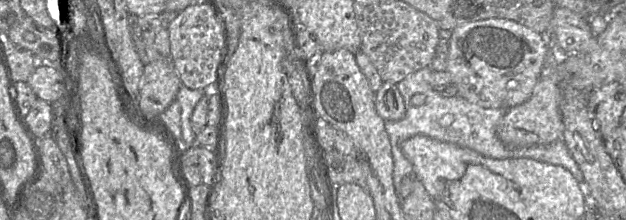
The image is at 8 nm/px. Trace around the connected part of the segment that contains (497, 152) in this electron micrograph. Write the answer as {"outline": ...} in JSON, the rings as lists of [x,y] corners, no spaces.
{"outline":[[[440,38],[435,57],[429,67],[408,75],[397,83],[403,97],[406,113],[399,121],[385,121],[385,129],[389,136],[393,157],[393,181],[397,196],[400,196],[400,186],[405,176],[411,175],[413,166],[402,152],[402,144],[415,135],[424,135],[439,141],[453,143],[471,149],[485,157],[494,159],[531,158],[548,164],[566,168],[579,183],[584,183],[584,175],[569,152],[563,139],[549,144],[533,145],[530,147],[509,147],[497,135],[497,125],[507,112],[506,109],[482,108],[466,99],[454,96],[443,97],[429,83],[432,71],[445,72],[448,61],[448,41]]]}

